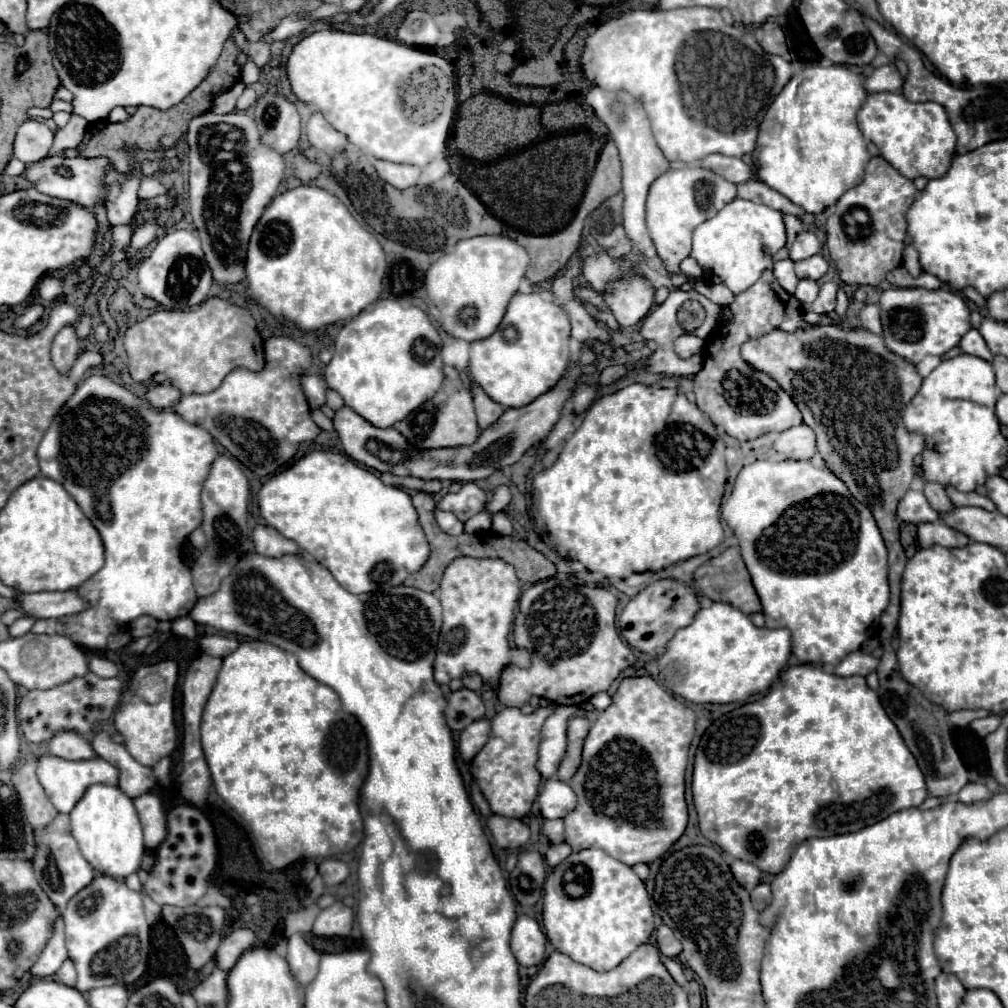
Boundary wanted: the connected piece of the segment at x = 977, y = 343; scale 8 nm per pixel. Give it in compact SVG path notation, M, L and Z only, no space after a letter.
M971 328L971 330L963 336L963 340L961 340L959 348L961 348L965 354L979 356L979 358L983 358L983 360L987 360L987 362L991 362L991 360L993 360L991 350L987 348L987 344L985 344L983 336L981 336L975 328Z

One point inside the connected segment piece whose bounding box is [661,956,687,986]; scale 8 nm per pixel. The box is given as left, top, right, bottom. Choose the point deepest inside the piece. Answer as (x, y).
(673, 965)

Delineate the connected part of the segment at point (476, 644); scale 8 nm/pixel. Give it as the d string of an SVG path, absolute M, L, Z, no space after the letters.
M463 556L447 566L437 592L443 606L443 628L433 664L437 684L447 684L451 678L461 678L465 672L477 672L483 682L497 684L503 666L525 664L519 658L525 658L527 652L511 650L509 646L509 630L519 604L519 592L515 568L499 558L479 560Z

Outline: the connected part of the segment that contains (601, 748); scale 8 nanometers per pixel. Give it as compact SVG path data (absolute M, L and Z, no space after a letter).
M651 676L623 678L613 704L591 726L581 766L569 782L577 794L575 810L565 816L565 842L571 850L601 848L627 866L651 864L661 858L683 836L687 826L685 766L693 732L695 712L665 692Z

